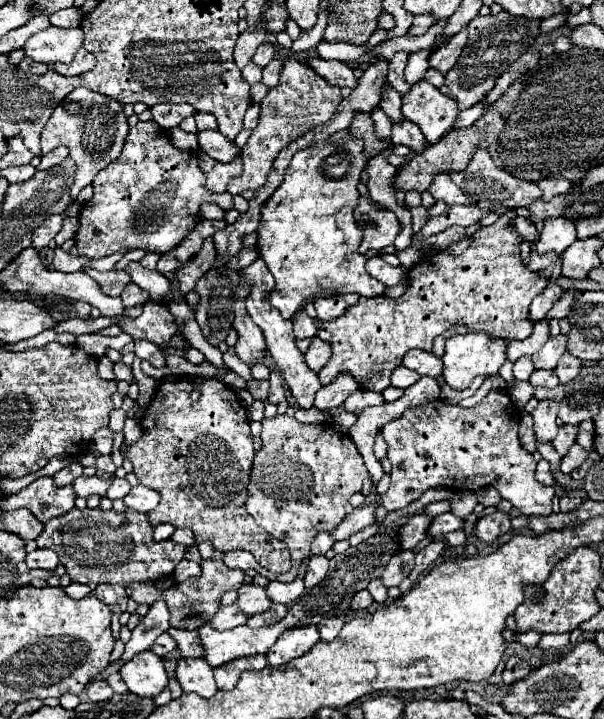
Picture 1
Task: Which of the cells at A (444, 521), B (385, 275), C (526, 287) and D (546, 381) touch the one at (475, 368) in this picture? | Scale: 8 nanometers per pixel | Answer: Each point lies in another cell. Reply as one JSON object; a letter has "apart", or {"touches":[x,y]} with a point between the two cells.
{"A":"apart","B":"apart","C":{"touches":[489,334]},"D":"apart"}

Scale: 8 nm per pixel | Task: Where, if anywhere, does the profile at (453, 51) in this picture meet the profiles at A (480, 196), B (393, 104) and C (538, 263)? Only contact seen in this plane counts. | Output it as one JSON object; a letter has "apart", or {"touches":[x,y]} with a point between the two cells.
{"A":"apart","B":"apart","C":"apart"}

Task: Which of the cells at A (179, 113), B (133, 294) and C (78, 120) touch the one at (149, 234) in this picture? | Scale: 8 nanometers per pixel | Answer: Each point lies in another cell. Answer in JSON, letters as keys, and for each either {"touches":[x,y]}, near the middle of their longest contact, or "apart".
{"A":{"touches":[159,126]},"B":"apart","C":{"touches":[113,159]}}

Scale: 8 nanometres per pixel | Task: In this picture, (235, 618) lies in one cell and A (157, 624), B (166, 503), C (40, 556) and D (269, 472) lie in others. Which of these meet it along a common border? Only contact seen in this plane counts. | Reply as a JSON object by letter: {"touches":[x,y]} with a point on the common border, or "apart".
{"A":"apart","B":"apart","C":"apart","D":"apart"}

